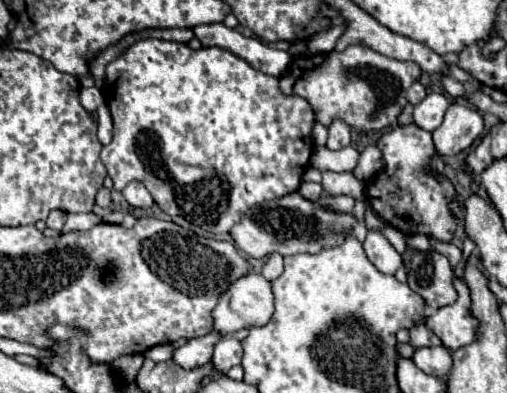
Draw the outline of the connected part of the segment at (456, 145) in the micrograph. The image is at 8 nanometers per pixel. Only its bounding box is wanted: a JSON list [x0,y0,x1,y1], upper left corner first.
[432,104,484,156]

